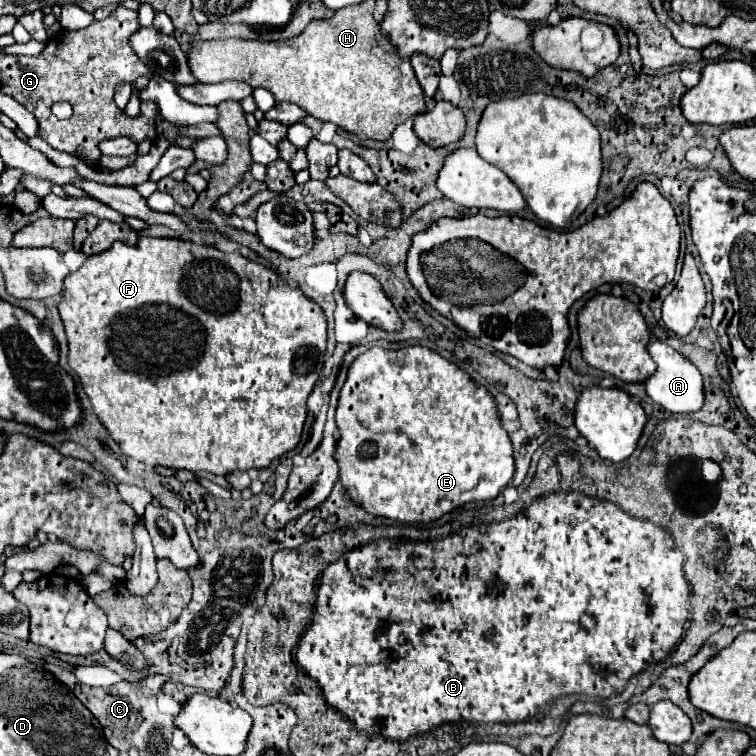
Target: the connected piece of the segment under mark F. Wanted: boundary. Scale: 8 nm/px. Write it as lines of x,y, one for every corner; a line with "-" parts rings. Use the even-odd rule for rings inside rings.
141,236
135,246
115,242
109,250
87,258
77,272
71,272
63,284
59,314
69,342
69,356
67,356
69,366
77,372
81,386
89,396
99,422
107,428
107,432
119,444
125,456
145,462
149,466
227,474
237,468
239,470
267,468
275,458
281,458
289,450
295,450
295,446
299,444
307,416
305,404
323,370
323,358
327,348
327,316
313,298
303,294
299,288
291,288
279,274
275,274
267,266
247,260
241,254
221,252
213,246
201,246
179,238
-
201,330
203,330
203,346
199,348

